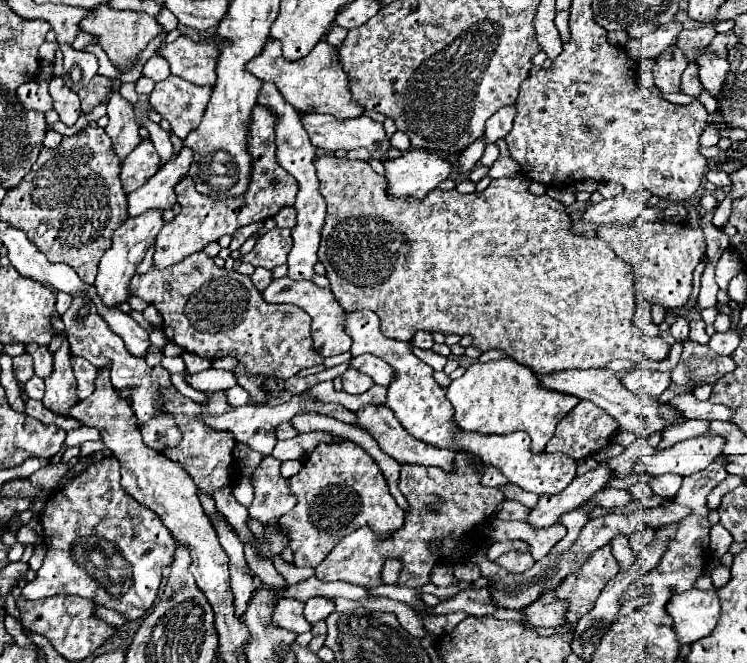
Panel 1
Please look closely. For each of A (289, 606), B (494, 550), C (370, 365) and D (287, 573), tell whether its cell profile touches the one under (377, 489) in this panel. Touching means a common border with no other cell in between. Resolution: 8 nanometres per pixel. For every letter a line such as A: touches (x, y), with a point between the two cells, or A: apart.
A: apart
B: apart
C: apart
D: touches (303, 566)

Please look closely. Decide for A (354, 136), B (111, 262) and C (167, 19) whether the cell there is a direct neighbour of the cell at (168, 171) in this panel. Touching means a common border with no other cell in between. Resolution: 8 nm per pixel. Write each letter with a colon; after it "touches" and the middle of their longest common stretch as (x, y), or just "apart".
A: apart
B: touches (144, 212)
C: apart

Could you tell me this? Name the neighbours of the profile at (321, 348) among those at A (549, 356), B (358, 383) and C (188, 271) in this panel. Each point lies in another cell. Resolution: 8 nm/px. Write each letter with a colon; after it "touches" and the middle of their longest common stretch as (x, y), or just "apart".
A: touches (336, 299)
B: apart
C: touches (304, 311)

